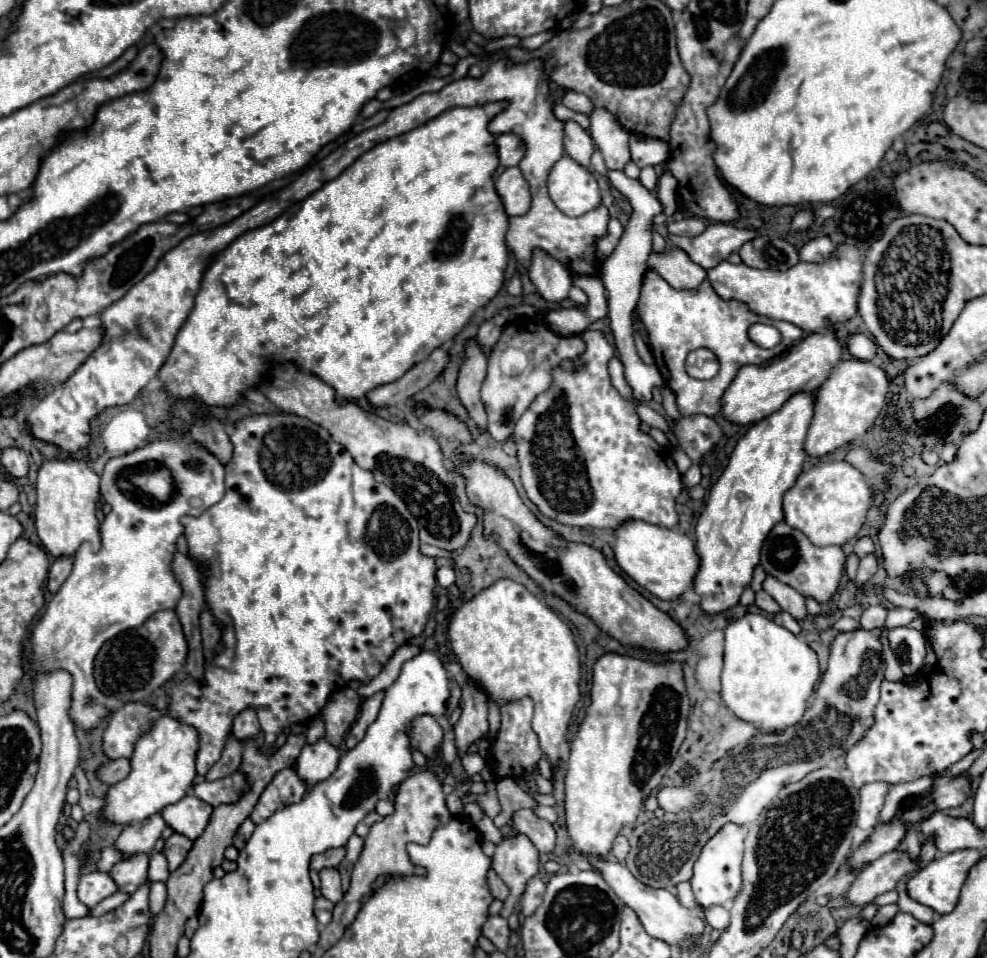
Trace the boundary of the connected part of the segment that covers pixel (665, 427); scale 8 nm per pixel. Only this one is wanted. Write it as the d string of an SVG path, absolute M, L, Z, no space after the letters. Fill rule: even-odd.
M636 404L636 412L638 412L640 420L646 422L646 424L650 424L652 428L658 428L658 430L662 430L662 432L668 432L668 430L670 430L668 420L666 420L664 416L660 416L656 410L652 410L650 406L646 406L646 404Z

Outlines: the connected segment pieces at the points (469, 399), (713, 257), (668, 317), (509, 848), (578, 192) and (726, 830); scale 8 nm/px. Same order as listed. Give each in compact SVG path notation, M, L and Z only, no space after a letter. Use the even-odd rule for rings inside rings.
M468 340L464 354L466 354L466 358L458 370L456 390L458 390L458 396L464 404L464 408L474 418L474 422L480 428L486 428L486 410L480 400L480 386L486 378L488 358L486 358L482 346L478 344L478 340Z
M710 224L700 236L670 236L670 242L688 252L692 262L700 264L704 270L710 270L724 262L732 252L738 252L740 246L752 238L756 238L756 232L752 230L736 228L732 224Z
M652 268L644 272L636 316L648 330L648 340L652 354L656 358L656 366L668 388L674 392L676 406L682 416L690 414L716 416L720 412L720 398L724 390L744 364L764 364L770 358L786 352L794 342L798 342L804 336L804 332L790 322L776 322L766 316L758 316L744 302L720 298L708 280L704 280L696 290L676 290ZM754 322L776 326L782 332L782 344L770 350L756 346L746 334L748 326L752 326ZM696 348L708 348L716 354L720 370L718 376L714 376L712 380L696 380L686 374L684 370L686 356Z
M514 828L514 836L502 838L494 852L494 870L510 886L510 896L504 902L502 916L508 918L520 912L520 898L526 890L526 882L540 870L540 852L536 846Z
M562 156L552 168L548 176L548 192L566 216L582 216L602 204L594 174L570 156Z
M726 824L702 850L700 858L694 864L694 876L690 880L692 892L702 908L714 904L728 904L740 892L742 886L742 852L744 852L746 830L736 824Z

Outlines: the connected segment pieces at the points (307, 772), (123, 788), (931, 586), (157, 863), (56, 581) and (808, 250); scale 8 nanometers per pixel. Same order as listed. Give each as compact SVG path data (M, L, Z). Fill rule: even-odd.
M324 736L314 744L306 744L302 748L300 758L296 760L296 770L300 778L308 786L312 786L316 782L326 780L336 770L338 760L340 760L340 748L330 744Z
M162 714L152 726L152 730L136 742L136 750L130 758L130 776L110 786L104 816L110 822L136 824L156 812L162 812L166 806L182 800L194 786L198 746L198 730L194 726L188 726L170 714Z
M928 572L926 576L926 592L934 598L942 598L942 590L952 584L952 578L946 572Z
M152 852L150 854L150 870L148 870L148 878L152 882L166 882L170 876L170 870L168 870L168 862L164 858L164 854L160 852Z
M60 556L60 558L56 558L54 562L52 562L52 566L50 566L50 572L48 572L48 582L46 582L46 586L48 586L48 590L54 594L58 588L60 588L60 584L68 578L68 574L72 572L72 564L74 564L74 560L70 558L70 556Z
M822 236L822 238L814 238L810 240L808 244L804 244L798 254L800 254L800 260L804 262L824 262L826 258L830 258L832 254L836 252L836 246L830 238Z

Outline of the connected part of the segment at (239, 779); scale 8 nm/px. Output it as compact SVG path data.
M234 772L226 778L220 778L220 780L214 780L214 782L202 782L202 784L196 784L192 788L192 792L208 802L210 806L218 806L218 804L230 804L234 800L238 800L244 792L248 790L248 784L246 784L246 778L242 772Z

